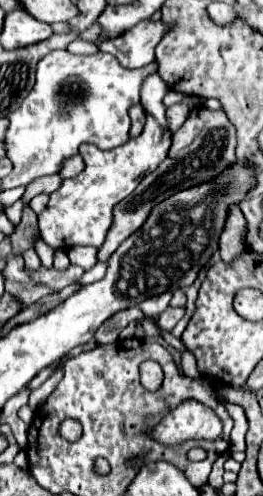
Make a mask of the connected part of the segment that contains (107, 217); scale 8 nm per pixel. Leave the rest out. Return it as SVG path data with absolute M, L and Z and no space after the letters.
M159 74L147 78L141 88L140 102L146 112L146 123L143 132L129 140L127 146L119 146L115 150L101 150L93 144L81 144L79 154L85 160L85 170L75 178L67 178L61 186L51 194L47 208L39 214L39 230L41 238L55 252L71 250L75 246L103 246L107 238L107 230L113 222L113 208L123 198L127 198L139 182L155 172L159 164L167 158L171 148L173 132L169 130L165 111L161 102L170 89L163 86Z

